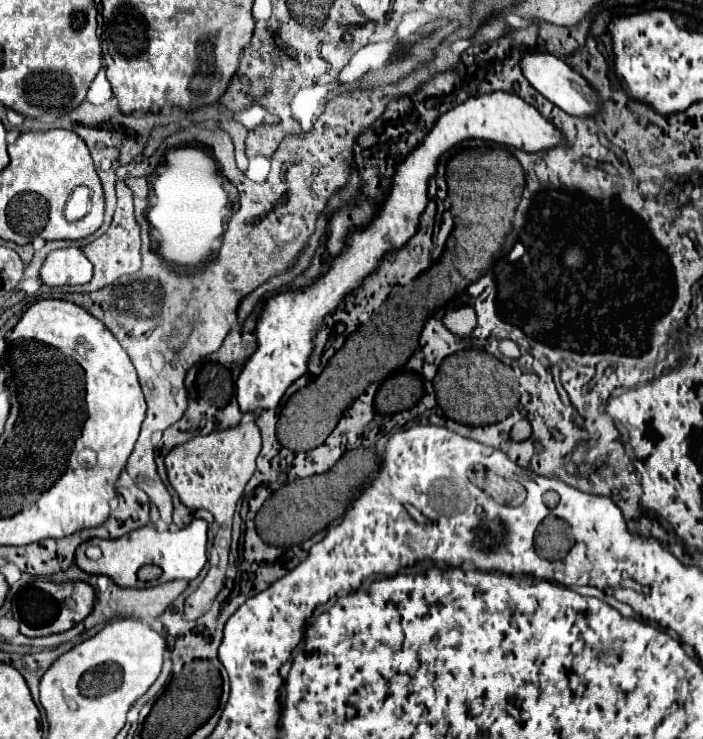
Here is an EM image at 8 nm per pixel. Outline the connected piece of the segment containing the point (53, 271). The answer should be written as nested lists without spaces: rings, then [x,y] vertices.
[[[77,247],[51,251],[41,267],[41,281],[47,287],[63,285],[83,285],[89,283],[93,275],[93,265]]]

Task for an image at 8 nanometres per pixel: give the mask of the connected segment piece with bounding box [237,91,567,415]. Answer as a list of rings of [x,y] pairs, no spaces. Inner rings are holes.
[[[503,91],[471,97],[463,105],[457,105],[455,109],[441,115],[431,133],[423,139],[423,143],[397,165],[391,195],[387,197],[379,215],[369,227],[351,231],[347,249],[339,257],[335,257],[325,277],[319,277],[305,291],[281,293],[267,301],[257,321],[257,351],[247,359],[237,379],[237,401],[243,415],[277,409],[285,391],[307,373],[307,363],[313,353],[313,339],[323,319],[345,301],[345,295],[349,295],[349,291],[361,285],[361,279],[375,273],[385,253],[401,249],[417,233],[419,217],[427,207],[429,179],[437,173],[441,155],[467,139],[493,141],[497,145],[515,147],[525,153],[537,153],[543,149],[567,145],[563,133],[553,123],[549,123],[535,107],[521,101],[517,95]]]

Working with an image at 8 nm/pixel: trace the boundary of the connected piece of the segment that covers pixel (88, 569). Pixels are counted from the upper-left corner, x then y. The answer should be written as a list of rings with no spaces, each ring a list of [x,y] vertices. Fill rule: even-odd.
[[[195,519],[185,529],[171,527],[169,531],[163,531],[163,533],[159,533],[155,527],[147,525],[147,527],[135,529],[119,539],[89,539],[77,547],[75,563],[85,573],[107,575],[119,587],[137,587],[137,571],[143,565],[159,565],[163,569],[163,579],[161,579],[163,583],[175,581],[175,579],[193,581],[207,563],[207,523],[203,519]],[[87,545],[101,547],[103,557],[99,561],[87,559],[87,555],[85,555]]]

